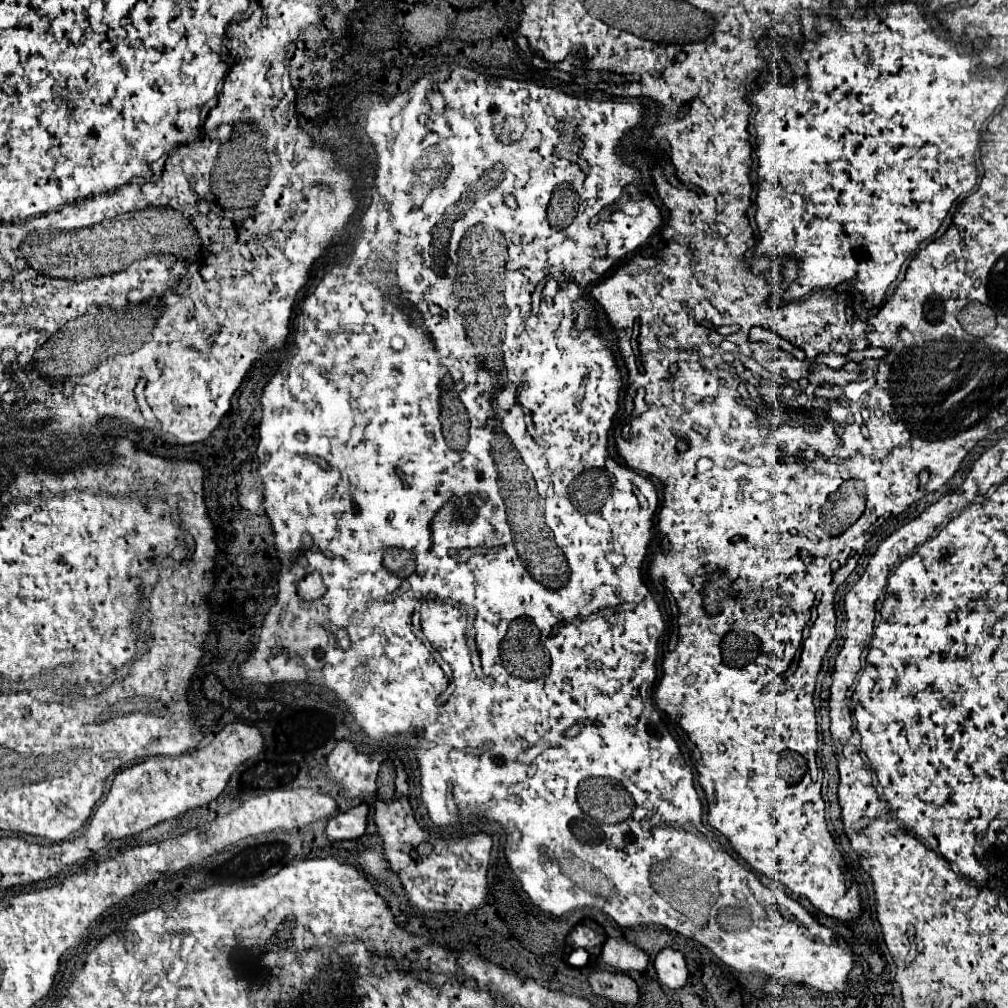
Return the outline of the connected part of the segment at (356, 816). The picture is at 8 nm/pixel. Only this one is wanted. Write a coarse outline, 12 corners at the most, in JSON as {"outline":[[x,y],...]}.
{"outline":[[364,803],[328,821],[330,841],[358,839],[366,831]]}

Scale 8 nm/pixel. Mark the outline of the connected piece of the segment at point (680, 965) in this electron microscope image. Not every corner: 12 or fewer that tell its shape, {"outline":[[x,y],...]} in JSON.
{"outline":[[662,949],[654,959],[658,981],[678,991],[688,969],[680,951]]}

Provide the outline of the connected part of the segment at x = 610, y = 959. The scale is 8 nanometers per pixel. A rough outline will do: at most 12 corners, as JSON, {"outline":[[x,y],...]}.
{"outline":[[608,939],[602,961],[612,971],[644,971],[648,955],[624,939]]}

